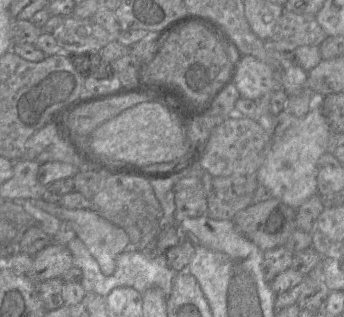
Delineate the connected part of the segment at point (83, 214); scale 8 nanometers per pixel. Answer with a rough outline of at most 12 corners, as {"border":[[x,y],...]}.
{"border":[[34,201],[71,222],[105,276],[131,243],[122,228],[92,209],[69,210]]}

